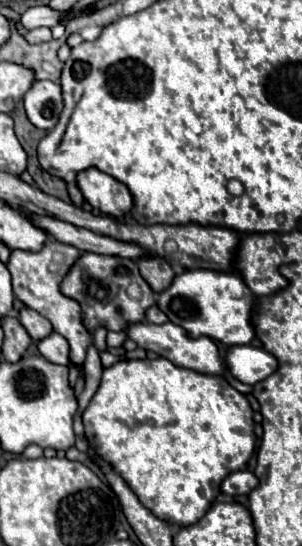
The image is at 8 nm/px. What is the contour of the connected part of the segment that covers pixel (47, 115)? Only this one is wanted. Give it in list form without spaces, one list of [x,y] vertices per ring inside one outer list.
[[[35,80],[23,102],[29,122],[41,130],[51,130],[63,110],[61,86],[51,80]]]

